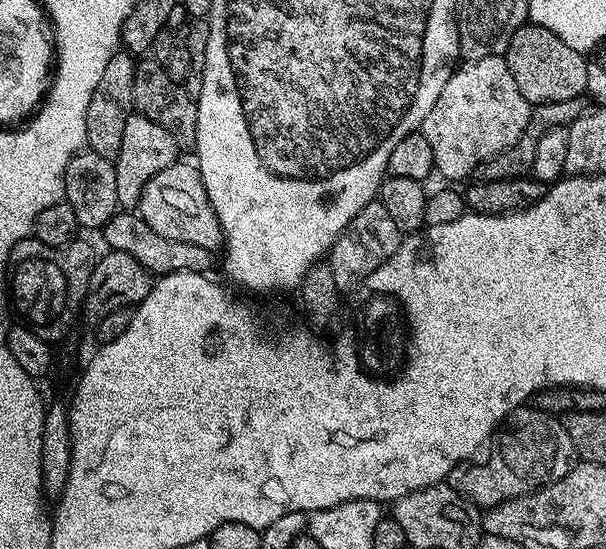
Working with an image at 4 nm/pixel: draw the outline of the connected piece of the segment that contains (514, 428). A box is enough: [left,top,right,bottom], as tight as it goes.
[447,407,575,507]

